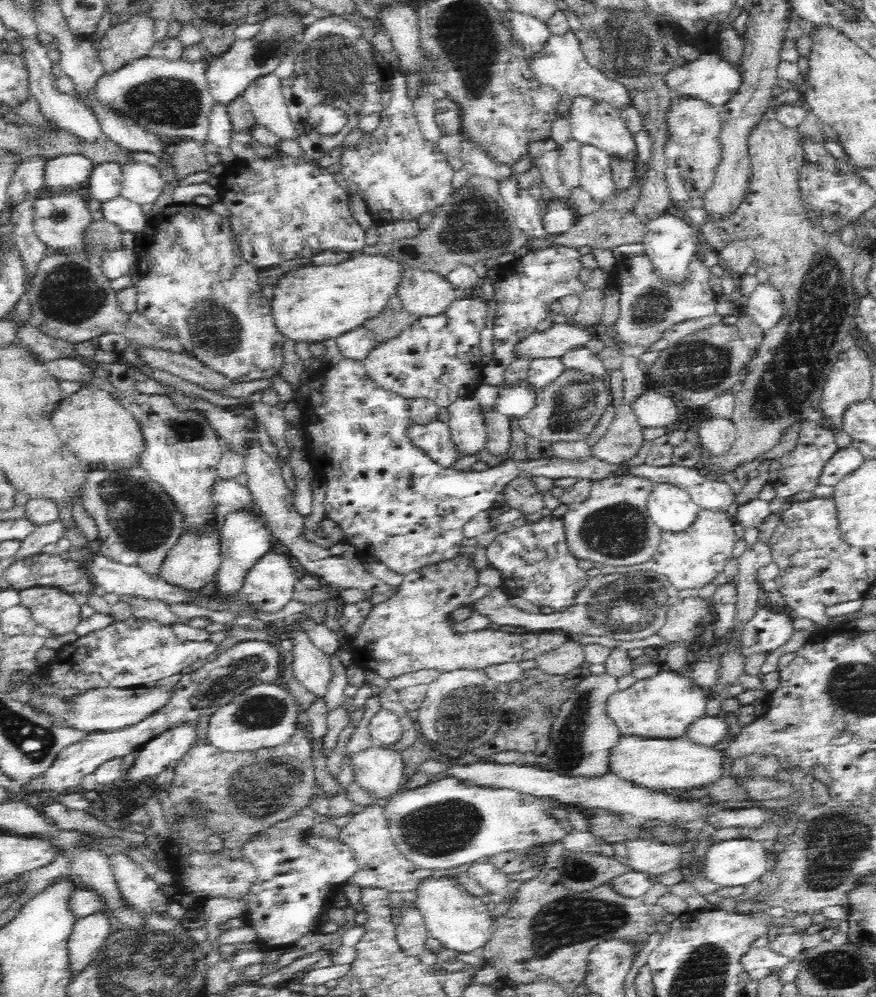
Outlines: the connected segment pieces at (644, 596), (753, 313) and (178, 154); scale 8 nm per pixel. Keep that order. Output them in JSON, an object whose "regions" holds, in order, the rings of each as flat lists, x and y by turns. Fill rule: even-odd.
{"regions":[[[624,568,624,572,599,574,589,579,587,585,572,602,572,606,560,612,550,614,530,613,512,606,509,594,504,586,492,588,483,598,469,601,463,606,468,607,469,614,484,616,488,623,496,626,522,626,528,633,565,630,573,636,609,636,620,641,646,638,657,634,665,622,669,608,679,600,676,587,664,575,651,576,642,574,634,568]],[[772,282,759,284,742,304,742,312,752,317,764,330,780,320,783,312,783,298]],[[186,140,172,145,175,150,173,163,180,176,190,176,198,172,210,172,211,176,219,176,221,167,206,162,205,152,198,147,196,141]]]}

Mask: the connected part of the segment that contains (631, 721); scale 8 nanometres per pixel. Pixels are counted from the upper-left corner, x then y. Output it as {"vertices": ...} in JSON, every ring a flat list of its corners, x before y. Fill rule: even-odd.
{"vertices":[[660,670,654,676,611,695,606,702,605,712,621,736,668,740,683,737,692,722,705,717,709,699,707,691,697,686,690,676,686,678,671,670]]}

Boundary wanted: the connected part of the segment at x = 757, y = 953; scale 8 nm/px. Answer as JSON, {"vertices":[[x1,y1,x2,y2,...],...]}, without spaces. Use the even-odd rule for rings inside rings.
{"vertices":[[770,946,752,947,743,958,745,972,748,973,748,981,760,981,768,976,780,976,786,966,790,964,790,958,776,954]]}

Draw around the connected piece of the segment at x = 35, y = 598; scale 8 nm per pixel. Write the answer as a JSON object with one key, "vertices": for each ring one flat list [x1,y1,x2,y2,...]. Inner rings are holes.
{"vertices":[[29,588,19,592,19,597,19,605,31,612,34,622,50,630,54,636,66,636,76,632,78,624,84,620,80,611,80,606,85,603,82,596,70,595,56,588]]}

